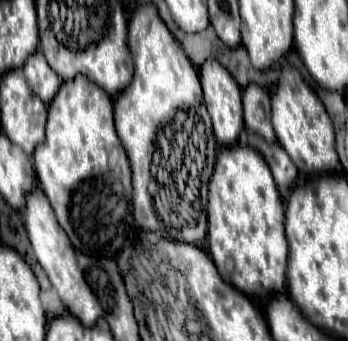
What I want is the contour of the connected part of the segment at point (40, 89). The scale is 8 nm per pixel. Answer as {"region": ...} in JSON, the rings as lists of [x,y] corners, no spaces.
{"region":[[[40,49],[28,57],[22,71],[24,71],[26,83],[30,83],[30,89],[34,91],[34,95],[38,95],[48,105],[50,99],[54,99],[54,95],[58,93],[62,79],[50,69],[50,65],[46,63],[46,57],[42,55]]]}

